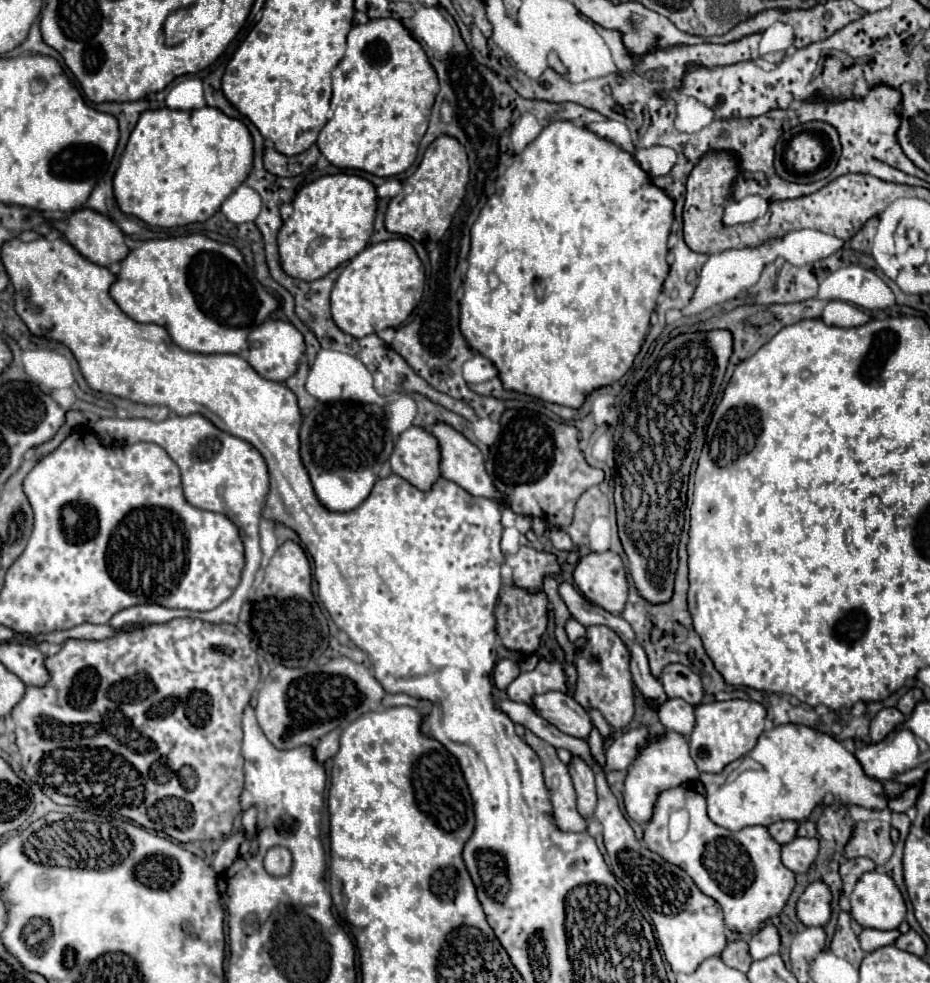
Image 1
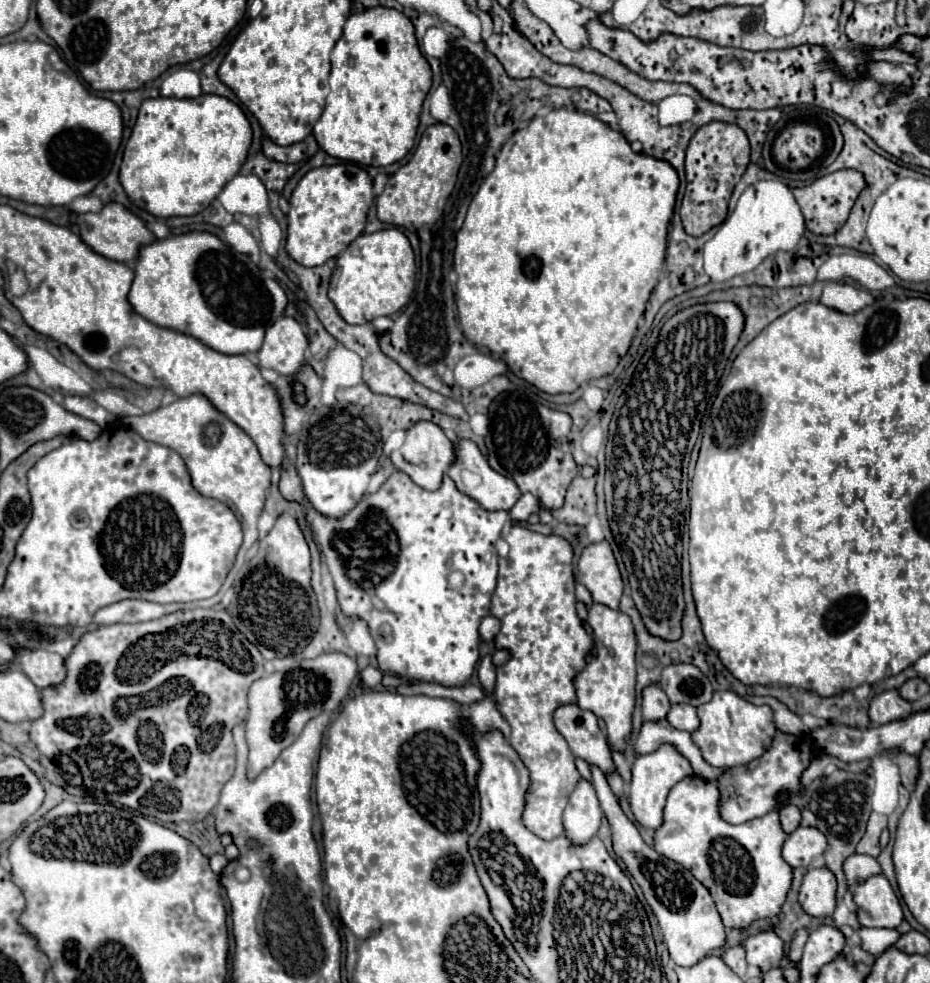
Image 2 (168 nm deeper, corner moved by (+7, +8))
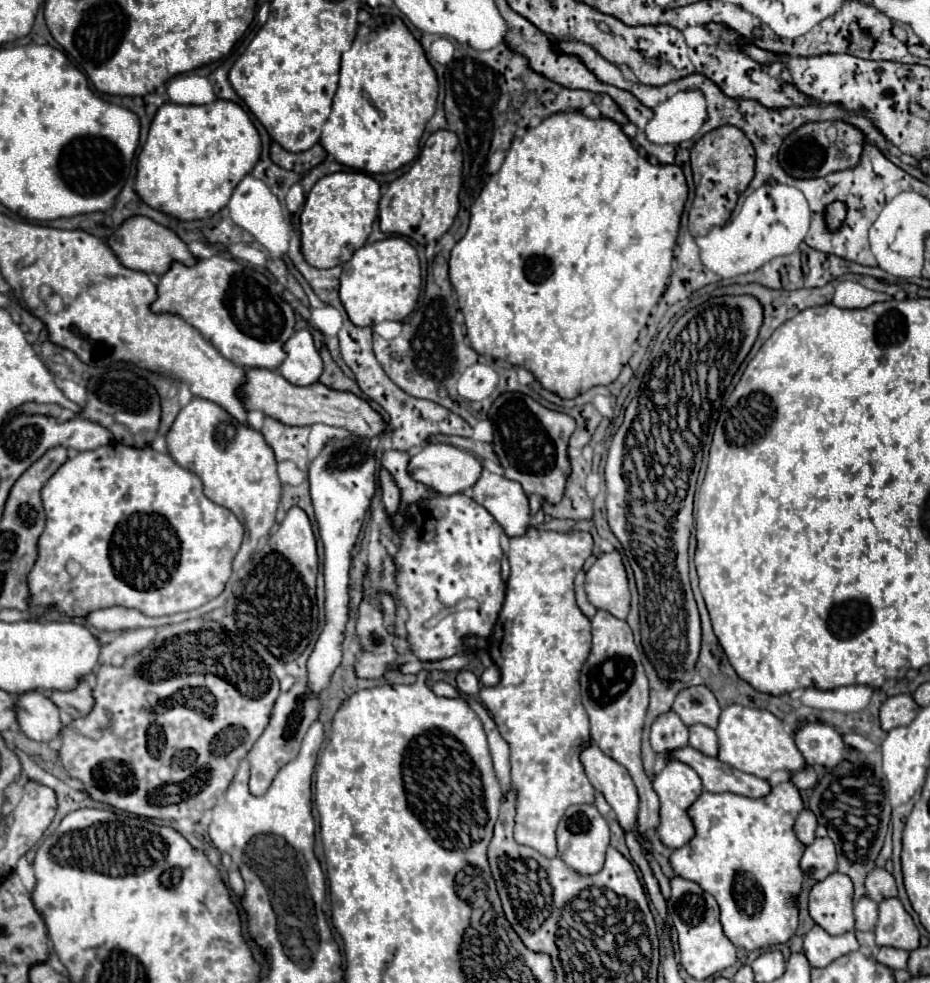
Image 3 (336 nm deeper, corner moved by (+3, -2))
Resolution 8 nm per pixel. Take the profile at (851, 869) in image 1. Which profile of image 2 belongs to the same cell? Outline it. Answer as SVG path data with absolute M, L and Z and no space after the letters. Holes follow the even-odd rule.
M855 854L855 856L849 856L843 864L843 870L845 870L845 876L847 876L847 882L851 888L863 884L867 878L875 876L875 874L883 874L879 862L871 856L863 856L863 854Z

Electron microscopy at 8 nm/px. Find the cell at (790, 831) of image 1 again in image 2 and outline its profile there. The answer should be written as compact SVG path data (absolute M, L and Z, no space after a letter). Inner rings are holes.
M787 804L781 810L781 828L791 834L799 826L799 822L801 822L801 810L797 806L793 806L793 804Z

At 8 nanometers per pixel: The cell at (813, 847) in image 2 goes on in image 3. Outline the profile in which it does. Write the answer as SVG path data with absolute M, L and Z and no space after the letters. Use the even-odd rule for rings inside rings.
M815 838L815 842L805 848L801 870L813 880L823 880L837 870L837 852L831 838Z

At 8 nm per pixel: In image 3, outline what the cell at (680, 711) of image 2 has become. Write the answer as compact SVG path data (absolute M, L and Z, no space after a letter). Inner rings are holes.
M691 726L689 728L689 746L701 750L707 756L717 756L717 734L709 726Z

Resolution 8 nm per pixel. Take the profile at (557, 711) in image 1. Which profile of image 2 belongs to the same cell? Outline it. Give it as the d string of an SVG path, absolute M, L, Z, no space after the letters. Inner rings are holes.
M577 704L559 706L555 712L555 726L577 758L583 758L591 766L597 766L603 770L603 774L617 770L611 748L607 746L607 738L599 728L593 712L581 710Z

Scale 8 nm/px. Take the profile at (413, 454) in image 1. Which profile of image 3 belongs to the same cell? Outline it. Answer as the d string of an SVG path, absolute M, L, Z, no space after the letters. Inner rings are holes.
M429 442L415 456L411 456L407 470L409 470L411 478L421 482L429 490L435 490L437 494L443 494L443 496L451 496L451 494L471 488L477 482L477 478L481 474L481 462L475 460L467 450L461 450L461 448L455 448L449 444Z

